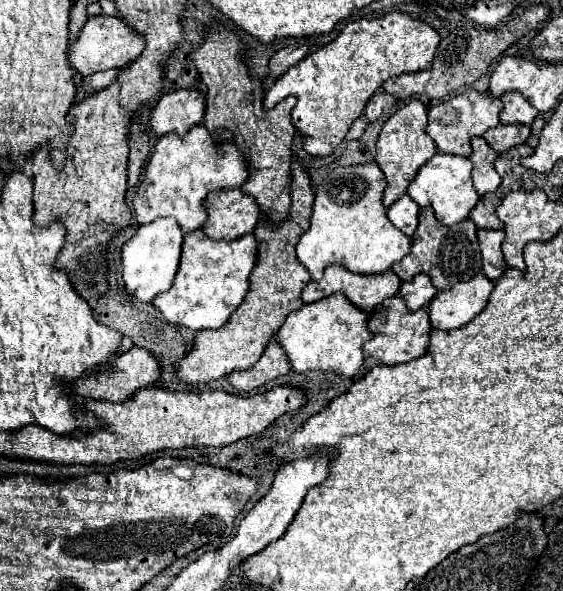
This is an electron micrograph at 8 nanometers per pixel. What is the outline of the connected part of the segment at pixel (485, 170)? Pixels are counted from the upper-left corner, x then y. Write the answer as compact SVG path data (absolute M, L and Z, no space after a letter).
M472 138L472 182L474 188L480 196L494 192L500 186L500 176L494 170L494 160L496 160L496 152L492 152L486 144L484 138Z

